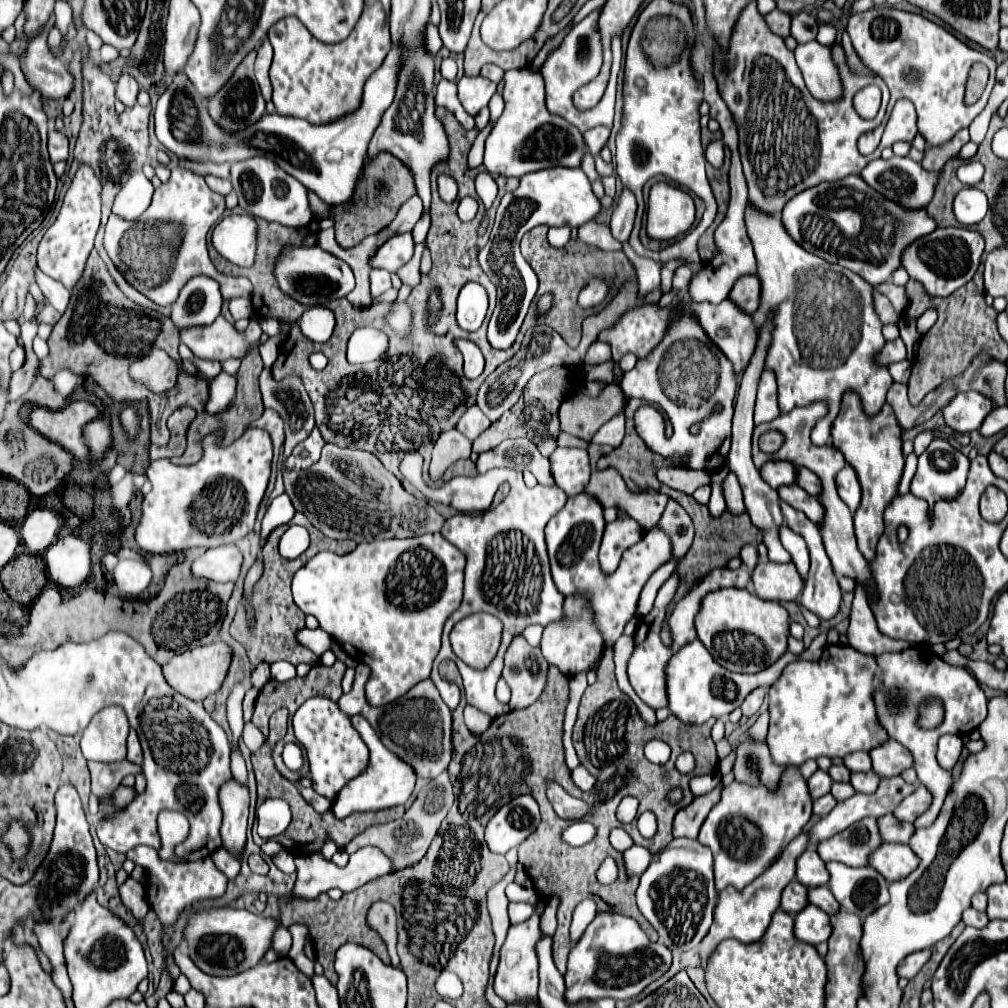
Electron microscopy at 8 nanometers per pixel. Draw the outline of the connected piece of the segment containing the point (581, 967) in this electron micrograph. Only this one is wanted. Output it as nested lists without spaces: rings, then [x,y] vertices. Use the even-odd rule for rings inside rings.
[[[599,912],[569,952],[565,974],[567,998],[571,1002],[583,998],[595,1000],[603,996],[629,1000],[643,992],[643,988],[647,988],[659,976],[663,976],[669,966],[671,950],[667,950],[667,946],[659,942],[651,942],[633,918],[617,912]]]

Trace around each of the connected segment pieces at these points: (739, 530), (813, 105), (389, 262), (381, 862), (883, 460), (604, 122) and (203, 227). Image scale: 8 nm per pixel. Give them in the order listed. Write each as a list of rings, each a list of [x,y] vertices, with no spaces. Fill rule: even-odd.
[[[665,486],[665,492],[663,492],[663,494],[667,494],[669,498],[675,496],[675,502],[679,502],[679,504],[685,508],[685,512],[691,516],[691,520],[693,520],[693,524],[695,524],[695,540],[693,540],[691,548],[689,548],[687,554],[681,558],[681,562],[679,562],[679,566],[677,566],[677,570],[675,570],[675,574],[679,574],[681,580],[679,580],[679,588],[674,599],[671,600],[671,604],[669,604],[667,608],[666,621],[661,630],[662,642],[666,646],[670,646],[672,640],[668,626],[668,618],[675,604],[691,590],[691,586],[693,586],[699,578],[703,578],[707,572],[711,572],[711,570],[715,570],[715,568],[725,566],[731,558],[739,556],[739,550],[741,550],[745,544],[753,544],[753,546],[761,544],[761,538],[763,538],[763,536],[761,536],[759,530],[755,530],[755,526],[751,526],[751,520],[747,518],[747,514],[731,516],[729,512],[723,512],[721,518],[711,518],[707,506],[695,502],[695,498],[691,498],[689,494],[671,490],[671,488],[667,488],[667,486]]]
[[[749,2],[737,24],[733,26],[727,50],[715,48],[713,76],[721,98],[725,100],[739,132],[739,154],[743,174],[749,186],[749,204],[771,216],[779,216],[783,206],[799,192],[817,186],[819,182],[833,182],[849,174],[859,174],[871,160],[881,158],[881,150],[897,140],[911,142],[917,134],[915,108],[909,100],[897,100],[885,124],[883,140],[871,156],[861,156],[857,138],[881,124],[889,90],[879,76],[853,76],[843,80],[843,94],[835,102],[821,102],[807,90],[793,52],[777,34],[767,30],[763,16]],[[725,68],[725,78],[723,78]],[[867,84],[875,84],[883,92],[883,104],[873,120],[863,120],[853,110],[853,96]]]
[[[397,234],[395,238],[389,238],[383,246],[377,248],[377,252],[371,258],[371,268],[385,268],[389,272],[397,272],[403,264],[409,262],[413,256],[413,238],[411,234]]]
[[[361,848],[355,854],[351,854],[349,864],[345,868],[335,866],[331,860],[325,860],[321,852],[315,854],[305,854],[305,856],[297,856],[295,858],[295,866],[297,866],[297,882],[293,888],[293,896],[301,896],[301,898],[317,898],[321,892],[327,892],[329,888],[339,888],[343,892],[351,892],[379,876],[391,874],[391,860],[379,850],[379,848]]]
[[[847,390],[843,394],[841,412],[831,424],[831,440],[833,440],[833,446],[845,456],[847,464],[853,466],[859,478],[863,500],[853,516],[855,534],[857,534],[857,544],[861,554],[865,558],[873,558],[877,540],[883,534],[883,510],[897,496],[897,484],[903,472],[905,460],[901,454],[901,426],[889,404],[885,404],[881,412],[877,412],[875,416],[869,416],[861,406],[859,396]]]
[[[591,12],[587,14],[579,24],[575,24],[571,28],[571,32],[565,36],[563,44],[549,54],[547,62],[541,68],[541,74],[545,78],[545,104],[547,110],[551,110],[551,114],[557,114],[561,118],[565,118],[569,124],[577,126],[581,132],[595,128],[595,126],[607,126],[611,128],[613,124],[613,106],[615,106],[615,92],[617,92],[617,74],[621,68],[621,58],[613,58],[613,68],[611,68],[611,78],[607,84],[607,90],[601,98],[601,102],[587,110],[587,112],[579,112],[573,104],[573,94],[577,92],[577,88],[585,86],[587,82],[591,82],[593,78],[597,78],[601,64],[603,64],[603,46],[601,46],[601,34],[599,34],[599,26],[597,26],[597,18],[599,12]]]
[[[179,166],[173,168],[169,182],[155,188],[149,208],[139,216],[139,226],[151,226],[151,230],[159,230],[159,226],[167,226],[167,230],[171,230],[171,238],[167,238],[167,246],[171,246],[171,266],[167,266],[167,278],[163,278],[163,282],[129,282],[129,284],[159,306],[171,306],[179,296],[179,290],[185,286],[185,282],[197,274],[217,280],[223,300],[235,297],[251,298],[253,286],[249,278],[235,278],[235,276],[221,274],[213,266],[207,252],[207,232],[211,230],[211,226],[219,222],[223,210],[225,210],[225,198],[221,194],[215,194],[205,184],[203,176],[193,174]]]

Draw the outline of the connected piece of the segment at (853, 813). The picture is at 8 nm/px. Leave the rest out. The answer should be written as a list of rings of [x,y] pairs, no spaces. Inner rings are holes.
[[[891,776],[891,778],[883,778],[879,782],[879,788],[877,792],[873,794],[853,794],[851,798],[847,798],[845,802],[837,802],[837,806],[827,814],[823,816],[813,828],[811,828],[811,846],[817,846],[821,840],[827,840],[831,836],[835,836],[837,832],[845,830],[847,826],[851,826],[853,822],[857,822],[859,818],[867,818],[867,816],[873,816],[873,818],[879,818],[883,814],[891,814],[895,810],[895,806],[905,798],[909,796],[911,792],[915,790],[915,784],[907,784],[901,776]]]

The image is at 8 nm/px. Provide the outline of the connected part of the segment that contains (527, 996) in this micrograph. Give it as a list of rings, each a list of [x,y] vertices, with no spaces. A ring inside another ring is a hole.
[[[533,914],[529,920],[521,924],[511,924],[507,938],[501,946],[501,960],[495,974],[495,994],[501,996],[507,1004],[517,1002],[535,1002],[537,1000],[537,984],[539,984],[539,972],[537,972],[537,954],[535,954],[535,942],[541,938],[539,930],[539,918]]]

